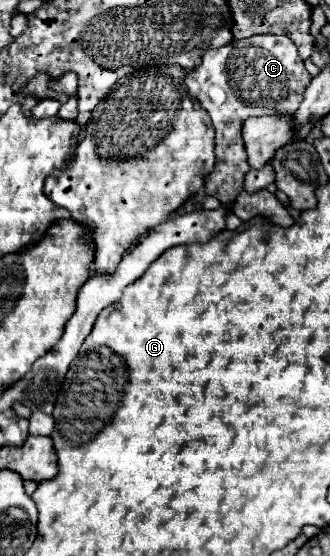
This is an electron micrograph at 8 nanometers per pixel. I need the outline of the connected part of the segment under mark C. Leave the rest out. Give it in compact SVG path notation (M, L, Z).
M260 34L246 40L234 40L222 48L212 48L206 52L206 56L202 56L202 64L186 74L186 86L190 96L194 96L200 102L200 106L210 114L212 124L216 128L216 166L206 176L206 186L204 186L206 194L218 198L222 204L232 204L236 200L236 196L242 192L244 176L250 170L246 162L242 136L240 136L244 120L250 116L272 116L272 114L292 116L300 106L308 84L310 84L310 76L304 68L304 62L298 56L294 42L286 36Z

